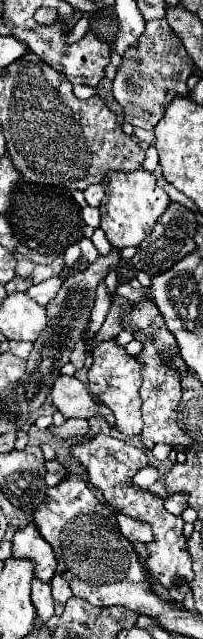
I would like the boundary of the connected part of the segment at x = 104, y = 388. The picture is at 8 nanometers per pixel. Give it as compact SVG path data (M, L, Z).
M114 339L110 341L102 341L100 345L94 347L94 365L88 369L88 389L90 393L106 407L112 409L114 417L116 417L116 429L120 429L120 433L134 437L142 433L144 421L142 421L142 401L140 401L140 385L142 385L142 367L140 363L126 353L126 349L122 345L118 345Z

